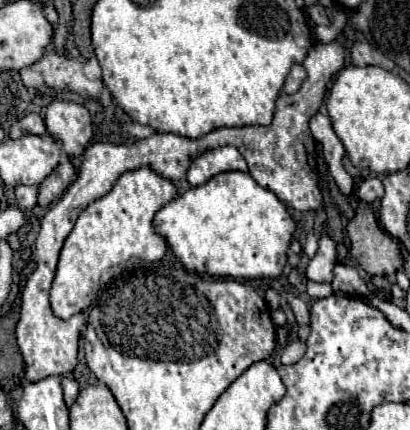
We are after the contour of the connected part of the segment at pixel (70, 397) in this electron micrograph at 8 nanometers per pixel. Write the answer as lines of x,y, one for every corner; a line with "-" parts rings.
63,378
63,392
65,392
65,404
67,406
73,406
75,404
75,398
79,394
79,384
75,378

